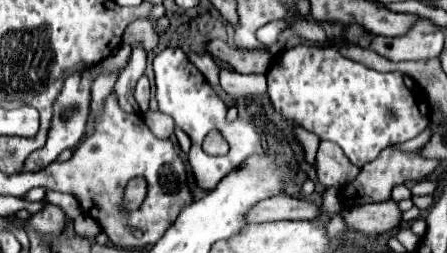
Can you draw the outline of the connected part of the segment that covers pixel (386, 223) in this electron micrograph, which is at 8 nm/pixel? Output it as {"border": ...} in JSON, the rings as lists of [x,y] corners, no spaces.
{"border":[[[383,201],[383,203],[367,203],[357,207],[341,209],[341,217],[347,227],[363,231],[367,235],[389,233],[393,227],[401,223],[401,211],[397,203]]]}

